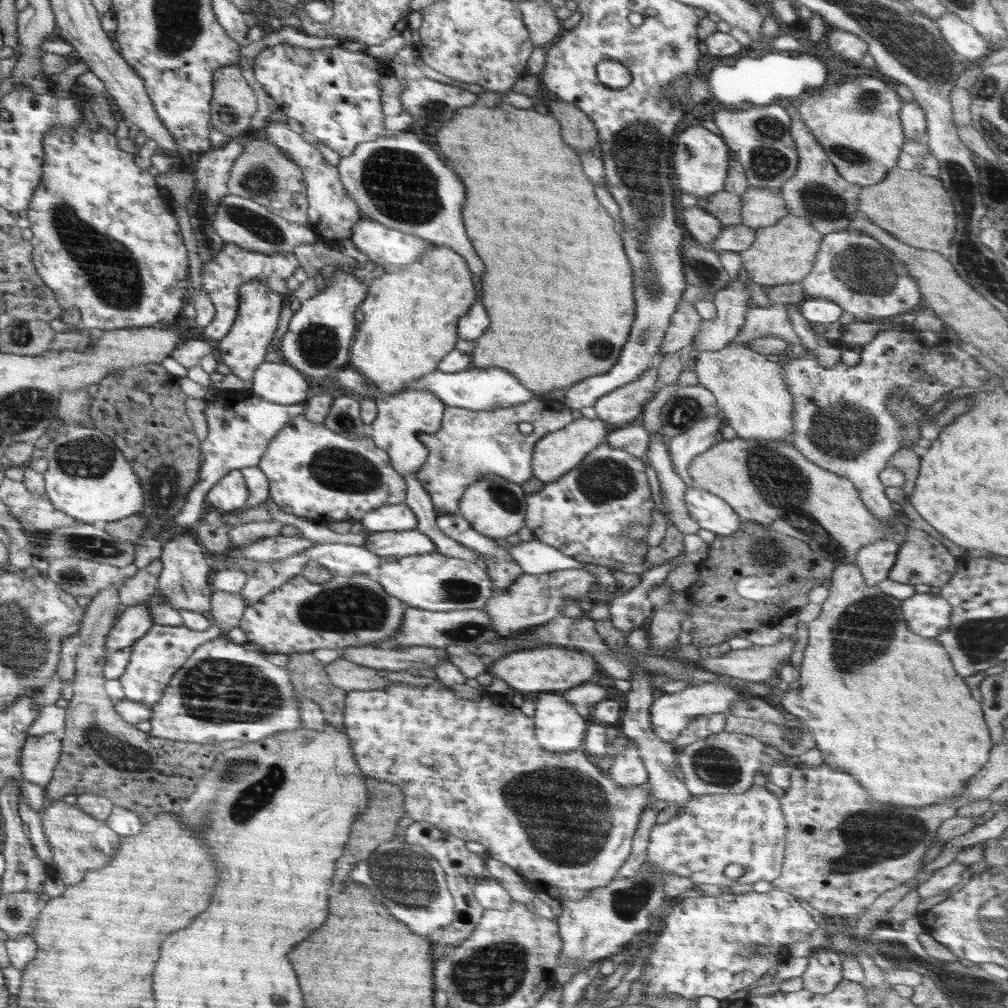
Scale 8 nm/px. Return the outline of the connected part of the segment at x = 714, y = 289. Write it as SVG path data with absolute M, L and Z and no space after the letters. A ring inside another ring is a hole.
M686 236L681 244L681 257L688 287L697 286L714 295L729 285L731 278L722 266L719 253L710 247L695 244Z

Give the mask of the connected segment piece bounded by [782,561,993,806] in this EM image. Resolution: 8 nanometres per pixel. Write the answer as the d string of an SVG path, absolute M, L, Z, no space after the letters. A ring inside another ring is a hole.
M840 561L836 564L829 584L829 595L822 605L822 612L816 619L807 623L809 639L803 652L804 661L799 675L800 688L796 692L782 695L782 704L788 711L788 716L799 717L806 724L814 743L821 752L823 764L851 774L872 798L876 798L881 803L892 802L902 806L930 806L930 804L940 804L944 800L953 801L956 795L961 795L965 784L988 762L993 744L981 703L971 695L971 690L964 683L964 677L961 677L953 667L949 654L935 638L927 639L910 632L900 607L901 600L898 598L883 593L876 587L868 586L854 562L846 564L845 561Z

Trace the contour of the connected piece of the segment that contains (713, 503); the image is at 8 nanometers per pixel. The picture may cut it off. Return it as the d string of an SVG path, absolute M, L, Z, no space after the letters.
M688 485L685 503L690 516L716 535L731 535L738 530L742 518L723 499L707 490Z

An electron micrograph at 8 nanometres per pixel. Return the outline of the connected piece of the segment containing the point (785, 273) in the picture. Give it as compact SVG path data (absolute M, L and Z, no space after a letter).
M786 215L776 224L756 229L756 238L750 248L739 253L742 261L743 278L757 282L766 289L790 282L801 282L812 270L819 251L823 234L817 231L810 220L801 216Z

